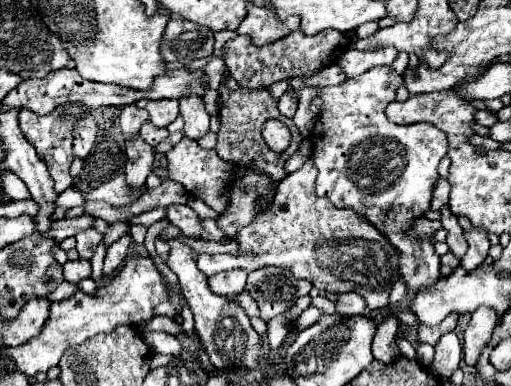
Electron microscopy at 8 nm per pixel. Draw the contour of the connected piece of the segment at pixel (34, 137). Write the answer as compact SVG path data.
M62 105L62 109L56 109L50 115L36 115L26 109L18 113L18 123L24 133L24 137L34 145L38 157L48 165L48 171L54 181L54 189L62 193L64 189L72 186L72 177L70 177L70 163L72 163L72 131L78 121L78 117L86 115L84 109L78 109L78 105Z

